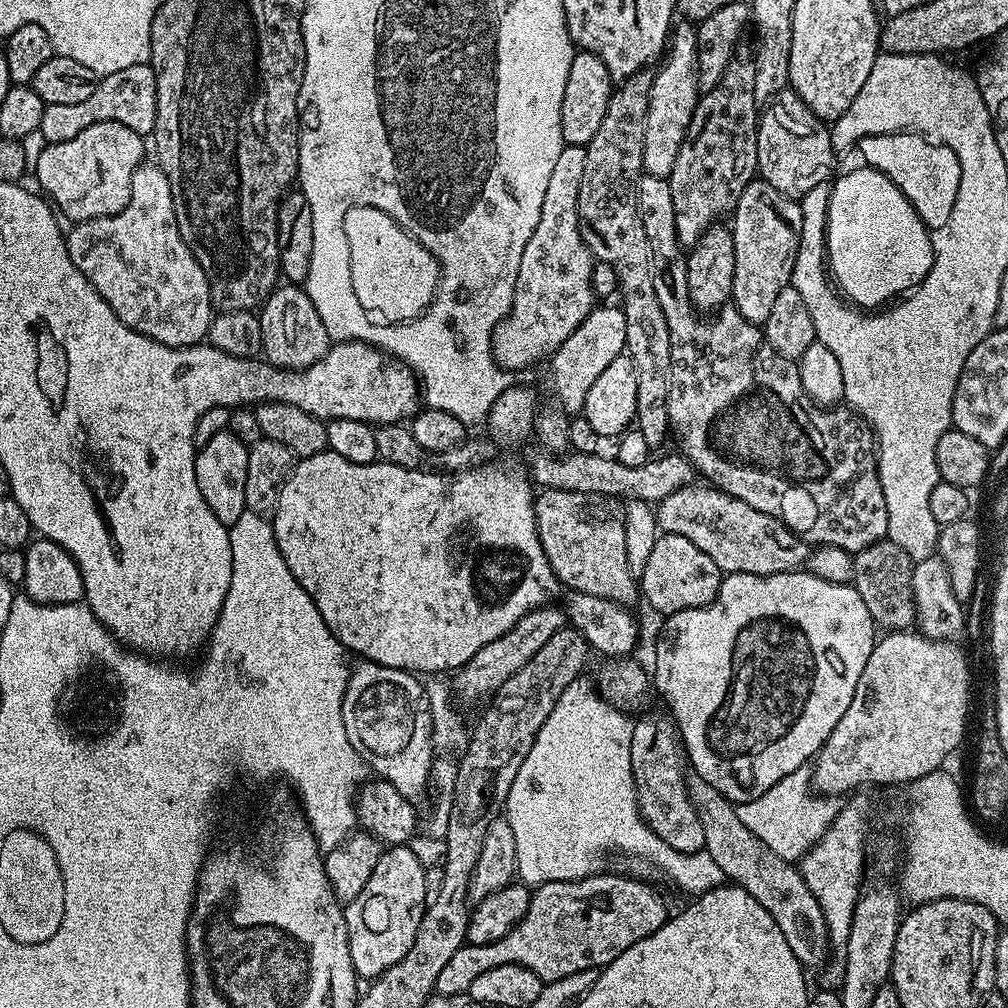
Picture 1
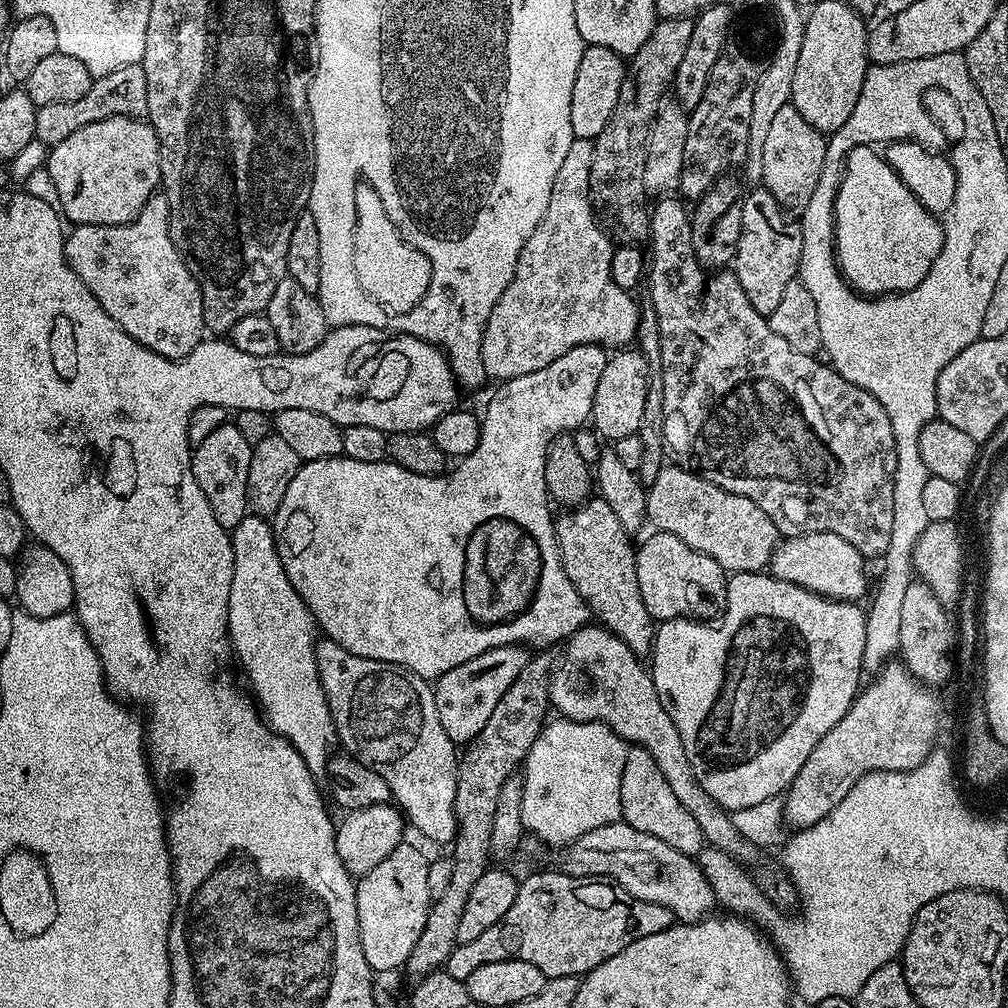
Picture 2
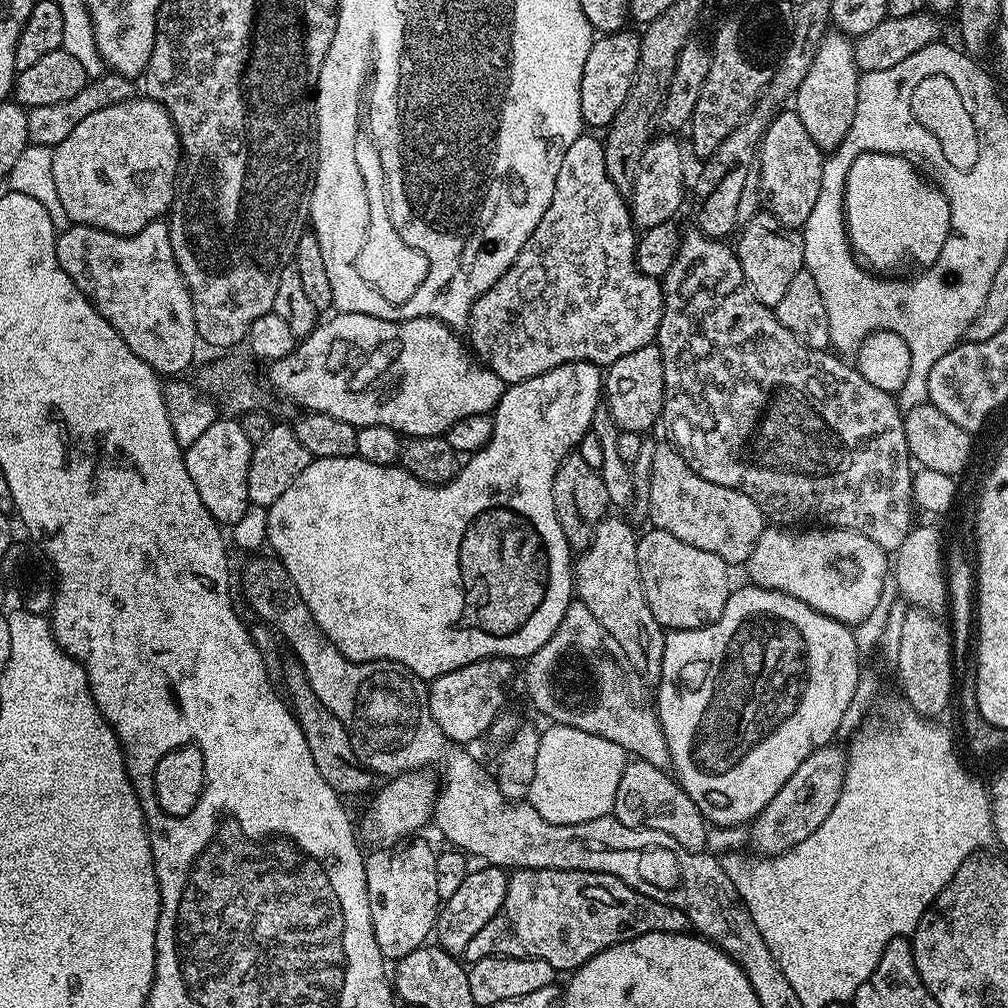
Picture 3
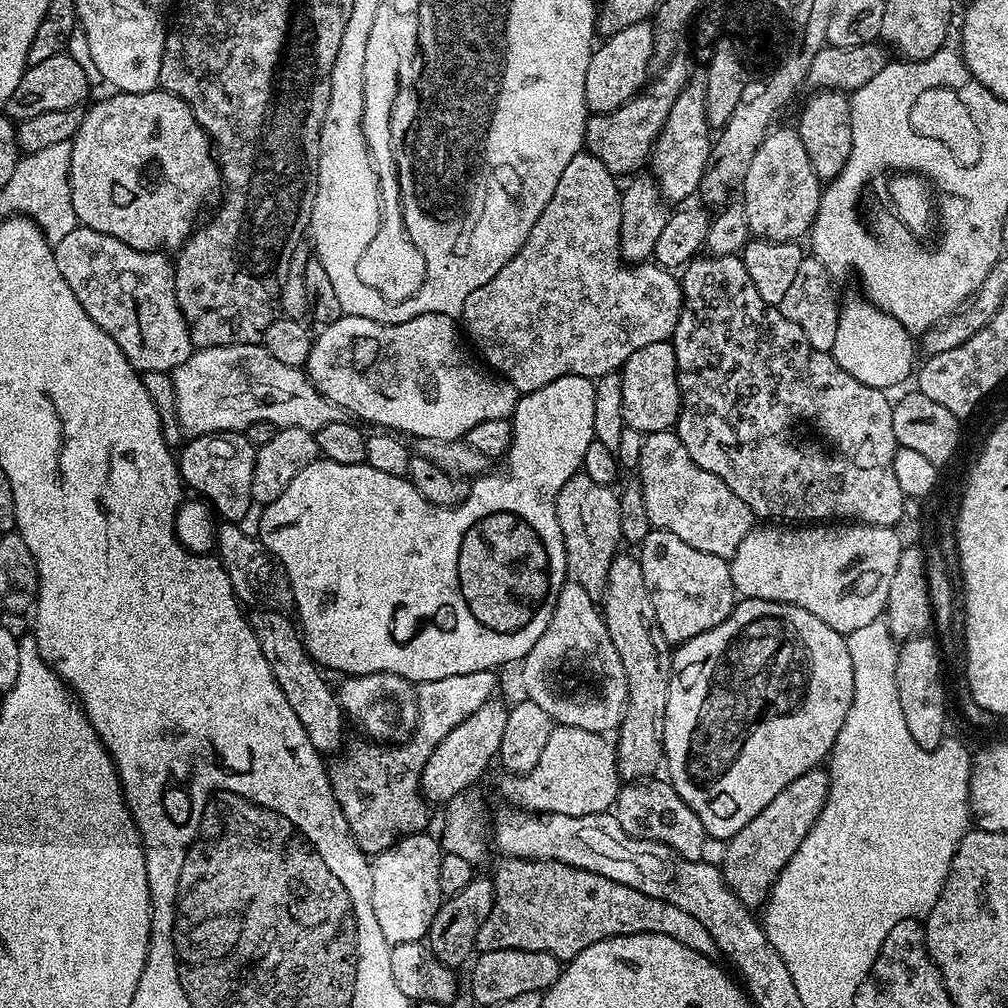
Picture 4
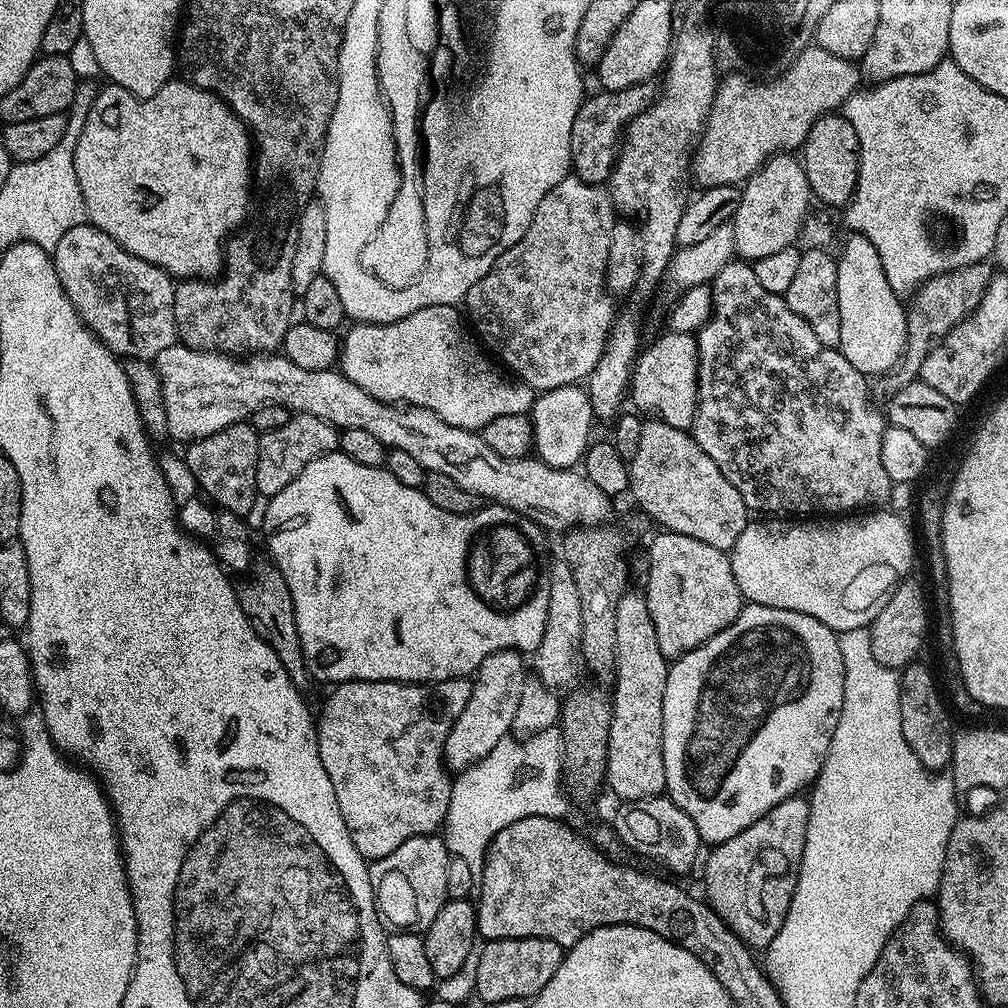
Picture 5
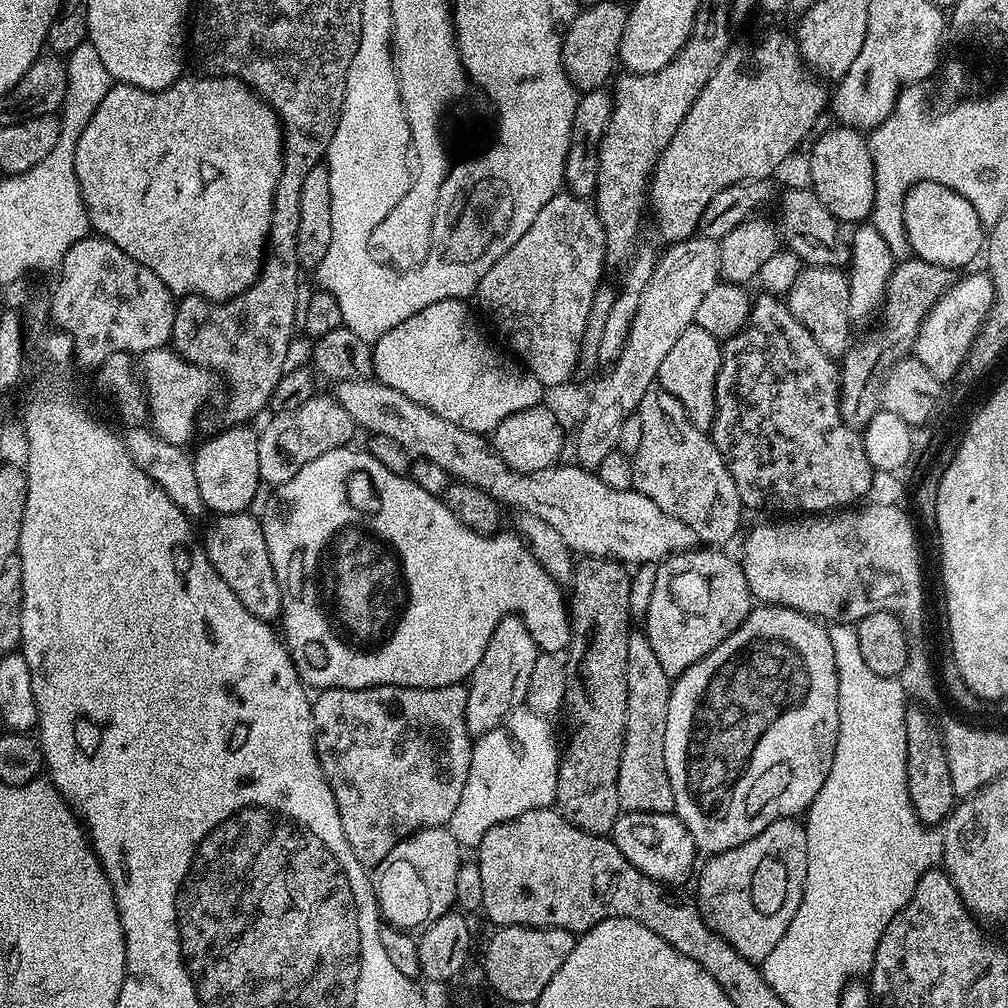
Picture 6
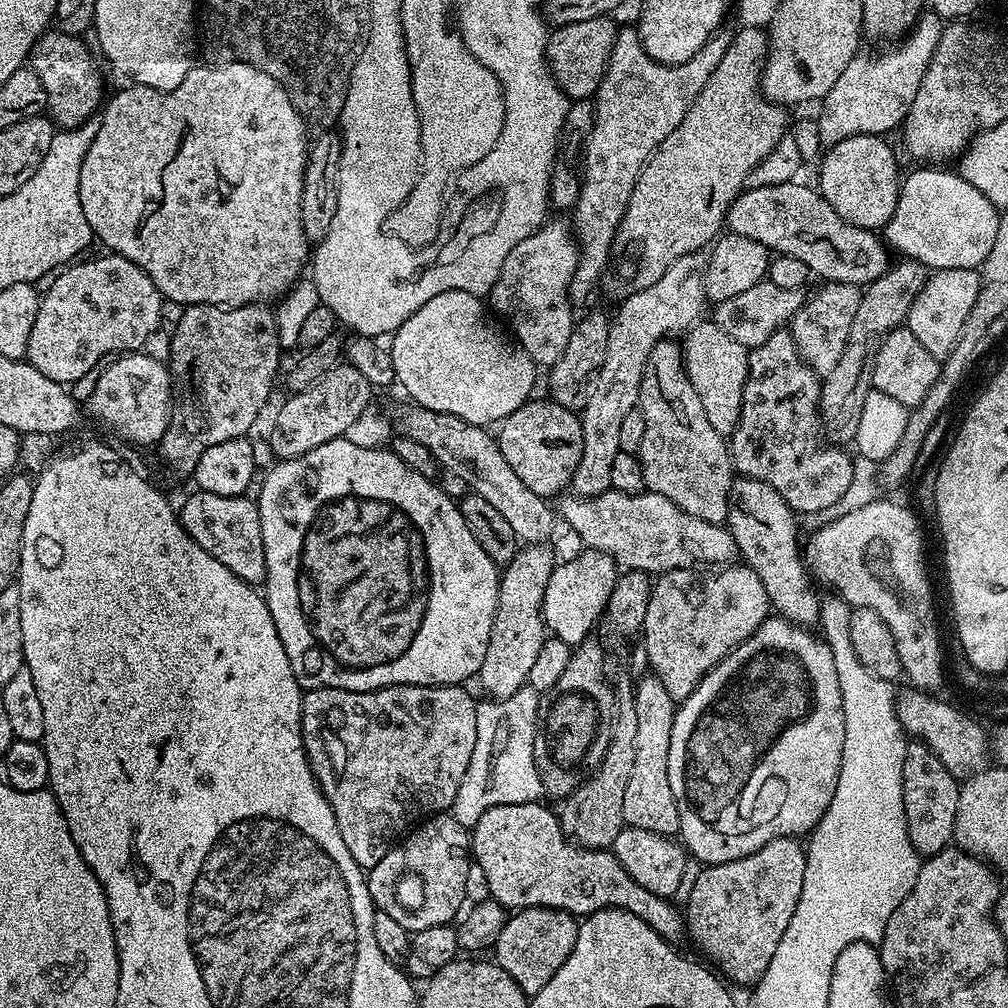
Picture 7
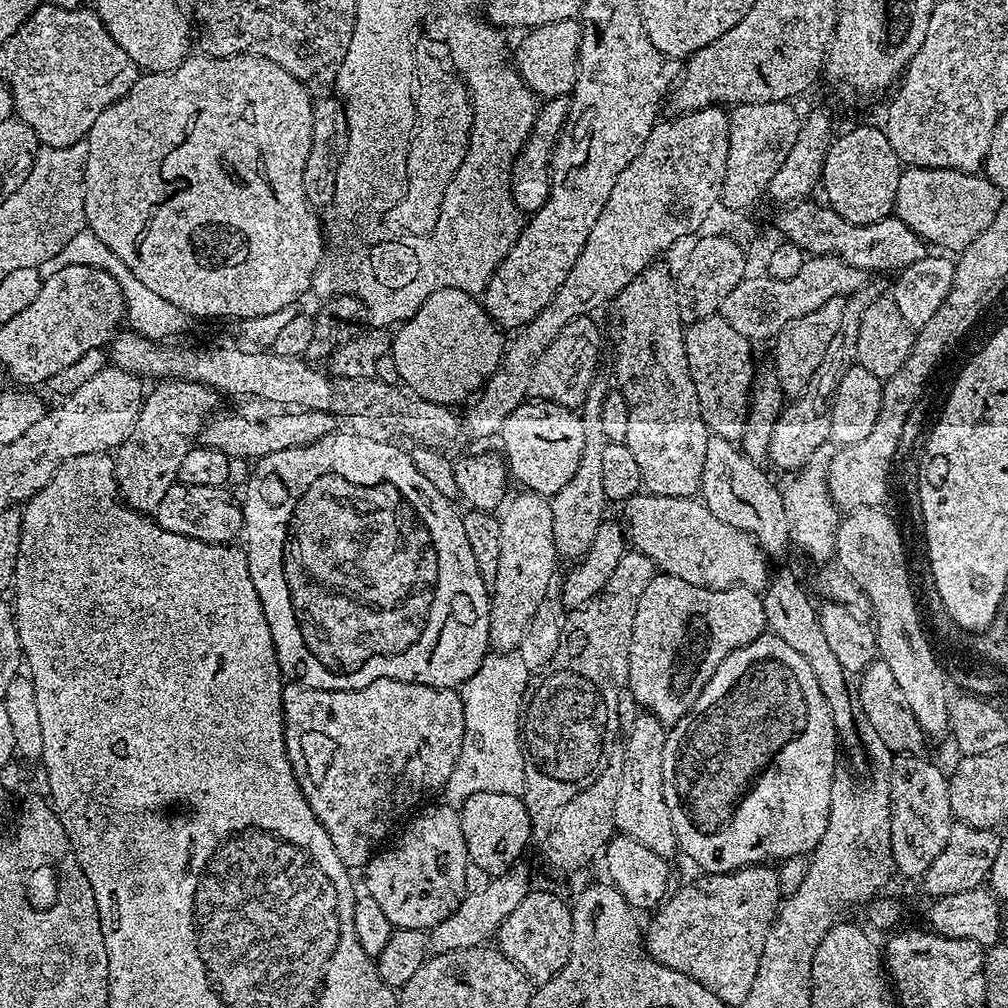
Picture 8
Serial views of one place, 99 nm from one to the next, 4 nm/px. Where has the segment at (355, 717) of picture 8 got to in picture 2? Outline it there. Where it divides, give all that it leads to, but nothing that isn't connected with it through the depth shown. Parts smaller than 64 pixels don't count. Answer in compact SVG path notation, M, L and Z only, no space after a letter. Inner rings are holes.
M507 644L486 650L486 654L478 654L478 658L470 658L470 662L462 662L462 666L454 666L454 670L446 670L446 674L439 676L434 684L438 722L442 722L442 730L446 730L448 737L454 742L467 742L476 737L490 714L494 714L502 694L526 670L529 659L527 647Z

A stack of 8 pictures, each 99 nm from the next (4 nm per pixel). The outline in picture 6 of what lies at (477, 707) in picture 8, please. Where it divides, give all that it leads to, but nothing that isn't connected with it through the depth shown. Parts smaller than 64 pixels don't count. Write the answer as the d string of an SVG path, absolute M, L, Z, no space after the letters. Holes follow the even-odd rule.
M521 706L512 709L512 713L497 728L475 737L470 774L466 774L462 798L458 798L458 806L446 825L456 842L465 849L475 849L480 845L486 830L495 824L518 818L518 814L526 814L526 810L555 805L562 752L558 744L556 748L552 723L549 717L539 716L527 706Z

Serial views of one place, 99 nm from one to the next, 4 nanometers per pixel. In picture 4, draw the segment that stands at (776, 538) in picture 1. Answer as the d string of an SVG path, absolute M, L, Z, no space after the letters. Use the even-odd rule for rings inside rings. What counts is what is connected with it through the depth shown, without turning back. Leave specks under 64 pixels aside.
M675 431L649 432L643 437L641 460L638 467L638 479L642 490L642 499L646 502L646 514L650 518L653 529L661 528L670 534L678 534L686 546L694 546L694 550L706 550L706 554L714 554L718 558L728 560L738 550L739 543L754 527L754 517L750 506L722 482L710 470L702 470L690 454L686 454L686 446L676 437Z

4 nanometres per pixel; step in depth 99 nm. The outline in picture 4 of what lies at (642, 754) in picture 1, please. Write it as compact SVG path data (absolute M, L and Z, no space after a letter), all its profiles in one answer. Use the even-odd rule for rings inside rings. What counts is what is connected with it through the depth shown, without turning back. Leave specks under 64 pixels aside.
M649 778L625 783L616 795L614 815L628 836L662 842L682 854L682 858L698 860L705 855L706 833L702 822L698 822L698 814L694 814L694 810L690 810L690 806L682 802L682 798L667 779Z

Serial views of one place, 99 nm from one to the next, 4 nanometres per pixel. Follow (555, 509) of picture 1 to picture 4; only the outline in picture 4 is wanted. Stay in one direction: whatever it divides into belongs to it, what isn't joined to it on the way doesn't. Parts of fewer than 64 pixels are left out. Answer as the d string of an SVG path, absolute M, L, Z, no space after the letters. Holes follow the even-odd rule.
M617 554L613 558L608 584L602 593L602 615L610 642L614 642L618 658L622 658L628 687L628 705L614 733L616 769L621 781L647 780L657 775L656 767L659 764L661 767L664 760L666 694L670 690L673 649L658 626L652 594L642 578L642 566L635 555Z

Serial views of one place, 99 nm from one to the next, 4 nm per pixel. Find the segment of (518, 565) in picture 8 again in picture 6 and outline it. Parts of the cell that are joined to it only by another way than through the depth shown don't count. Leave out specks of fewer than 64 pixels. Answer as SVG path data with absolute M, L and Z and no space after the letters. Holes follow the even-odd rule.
M515 614L503 616L494 634L490 634L490 642L486 642L486 650L478 666L474 666L467 685L466 726L473 737L494 730L512 713L512 709L527 701L530 673L534 670L537 655L536 643L524 621Z

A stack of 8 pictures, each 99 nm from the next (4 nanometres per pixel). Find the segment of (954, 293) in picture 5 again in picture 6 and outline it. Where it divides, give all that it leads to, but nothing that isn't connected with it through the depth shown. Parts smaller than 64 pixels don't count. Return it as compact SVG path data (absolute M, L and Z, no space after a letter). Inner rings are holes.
M904 258L895 265L885 286L878 317L885 328L876 328L865 340L857 339L842 358L840 370L840 413L846 423L863 426L874 418L882 404L882 377L889 367L905 359L915 349L918 330L930 314L934 302L954 282L953 269L917 258Z

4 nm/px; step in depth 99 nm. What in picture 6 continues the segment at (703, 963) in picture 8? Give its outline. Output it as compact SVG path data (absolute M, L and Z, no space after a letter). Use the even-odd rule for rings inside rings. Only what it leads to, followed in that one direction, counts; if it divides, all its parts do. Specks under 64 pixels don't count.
M787 816L778 822L770 822L762 834L750 838L750 842L742 842L742 846L734 846L734 850L718 852L707 857L695 877L696 909L702 914L706 926L722 937L742 958L753 962L763 962L778 946L782 934L786 934L786 926L798 915L798 906L802 902L804 883L806 882L806 830L799 819Z

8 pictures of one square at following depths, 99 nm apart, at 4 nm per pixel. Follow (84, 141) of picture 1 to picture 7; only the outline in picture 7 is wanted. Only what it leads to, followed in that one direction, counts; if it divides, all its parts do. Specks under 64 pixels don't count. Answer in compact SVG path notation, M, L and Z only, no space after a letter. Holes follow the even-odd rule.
M212 62L207 66L209 68L193 66L190 74L186 74L186 78L182 78L182 83L174 86L174 90L170 90L169 92L159 92L141 84L132 84L131 86L124 86L128 88L122 89L112 101L109 99L103 105L102 115L99 117L100 125L98 126L98 134L94 134L94 142L90 142L90 150L86 150L86 158L82 162L82 170L80 171L82 214L86 214L86 222L90 222L93 237L97 241L101 240L108 247L105 249L109 253L125 256L130 262L137 264L154 282L154 286L165 301L171 302L173 300L174 303L180 304L179 306L187 306L190 304L218 304L221 308L237 308L243 304L272 302L275 296L282 295L299 278L300 271L303 268L305 271L306 261L310 256L310 241L306 238L306 234L302 230L302 218L300 217L300 199L302 198L302 186L304 185L304 165L308 162L308 153L310 151L310 135L308 136L310 128L304 117L297 113L296 107L290 103L287 90L281 87L279 82L272 80L270 74L257 71L257 68L250 64L217 64Z

